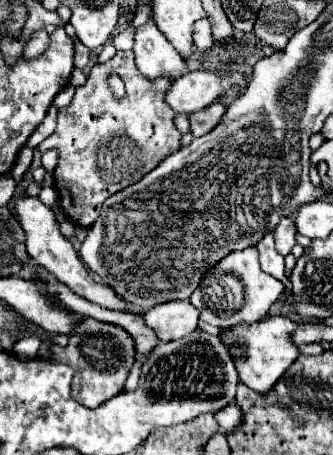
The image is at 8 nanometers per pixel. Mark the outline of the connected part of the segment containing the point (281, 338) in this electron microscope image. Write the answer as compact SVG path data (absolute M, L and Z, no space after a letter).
M265 317L257 323L239 323L235 327L223 329L219 333L219 339L223 341L223 345L229 349L235 369L241 377L241 381L255 389L257 393L267 393L271 389L273 383L277 383L277 379L289 369L289 365L299 357L297 345L293 343L293 333L299 327L299 323L291 321L289 317Z

